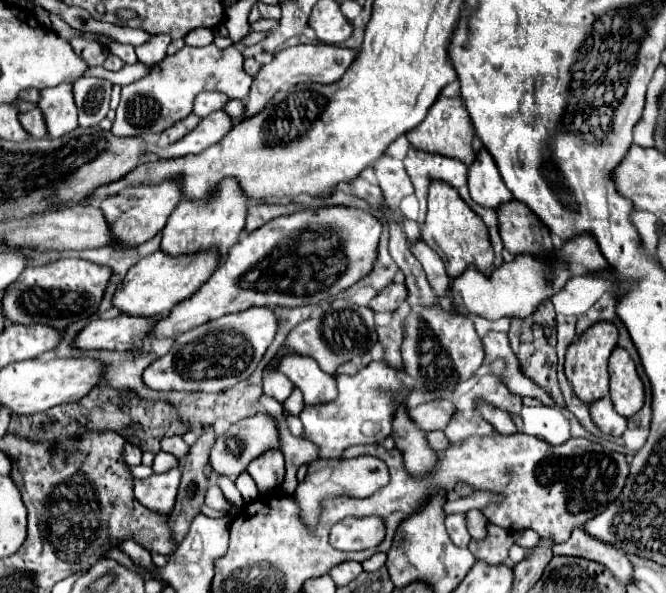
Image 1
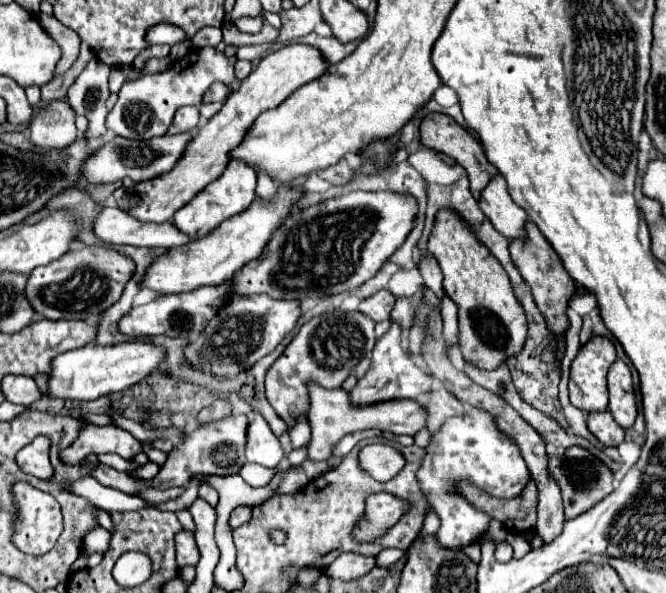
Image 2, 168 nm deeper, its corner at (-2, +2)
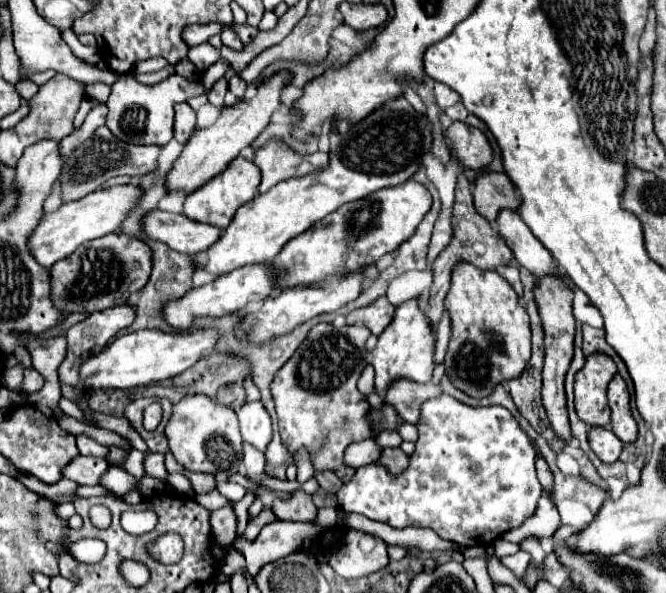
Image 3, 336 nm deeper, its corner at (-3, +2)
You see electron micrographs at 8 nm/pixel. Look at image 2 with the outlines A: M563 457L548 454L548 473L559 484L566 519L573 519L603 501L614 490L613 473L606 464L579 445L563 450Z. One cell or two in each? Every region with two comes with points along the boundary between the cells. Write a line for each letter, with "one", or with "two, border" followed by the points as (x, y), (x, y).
A: one

